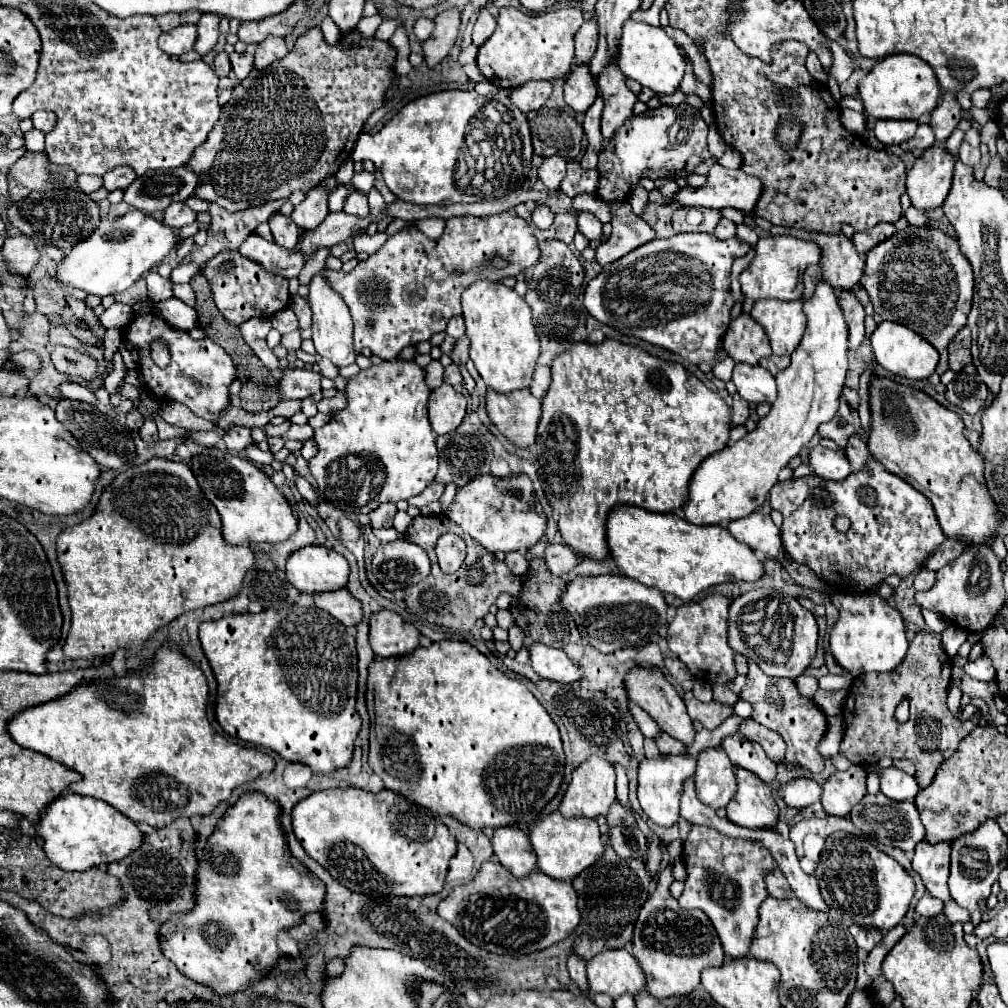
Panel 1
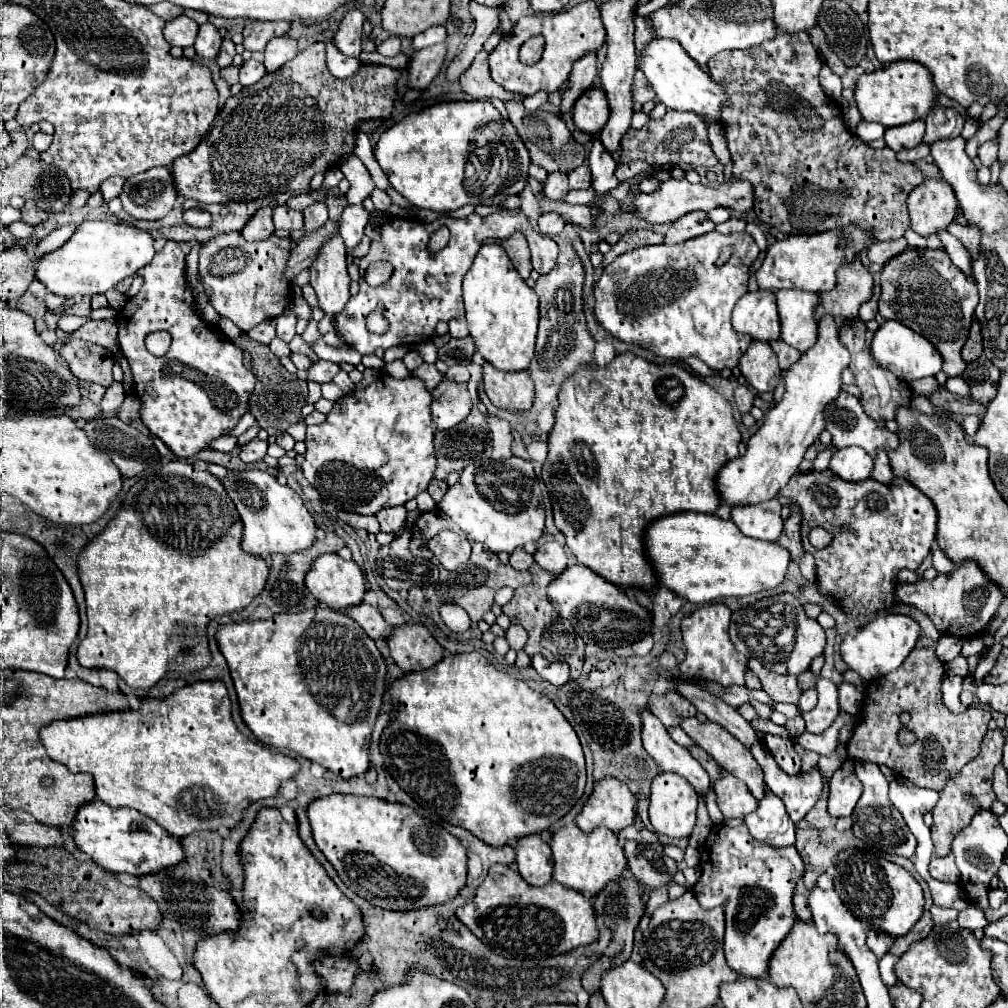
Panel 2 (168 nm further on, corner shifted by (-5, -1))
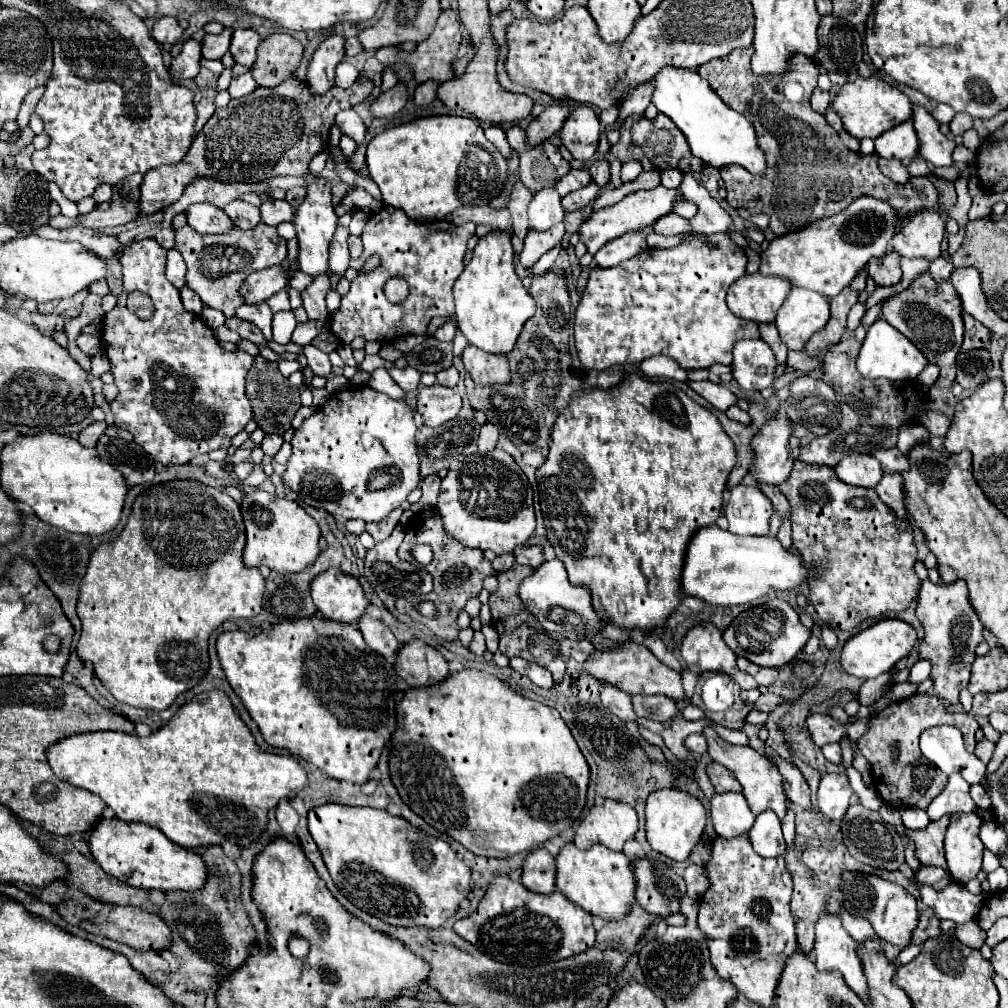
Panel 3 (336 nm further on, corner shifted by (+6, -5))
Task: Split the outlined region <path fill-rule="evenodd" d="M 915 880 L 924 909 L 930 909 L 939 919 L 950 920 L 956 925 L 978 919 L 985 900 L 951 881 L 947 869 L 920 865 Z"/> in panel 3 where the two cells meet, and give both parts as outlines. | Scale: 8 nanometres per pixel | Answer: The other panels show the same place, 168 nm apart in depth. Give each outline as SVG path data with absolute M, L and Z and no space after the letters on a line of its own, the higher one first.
M920 865L915 880L927 884L928 887L935 888L937 891L942 890L947 884L951 883L951 877L947 869L924 865Z
M951 881L942 890L917 882L924 909L930 909L939 919L947 919L957 924L977 920L981 905L985 901L980 895L970 893L965 886Z

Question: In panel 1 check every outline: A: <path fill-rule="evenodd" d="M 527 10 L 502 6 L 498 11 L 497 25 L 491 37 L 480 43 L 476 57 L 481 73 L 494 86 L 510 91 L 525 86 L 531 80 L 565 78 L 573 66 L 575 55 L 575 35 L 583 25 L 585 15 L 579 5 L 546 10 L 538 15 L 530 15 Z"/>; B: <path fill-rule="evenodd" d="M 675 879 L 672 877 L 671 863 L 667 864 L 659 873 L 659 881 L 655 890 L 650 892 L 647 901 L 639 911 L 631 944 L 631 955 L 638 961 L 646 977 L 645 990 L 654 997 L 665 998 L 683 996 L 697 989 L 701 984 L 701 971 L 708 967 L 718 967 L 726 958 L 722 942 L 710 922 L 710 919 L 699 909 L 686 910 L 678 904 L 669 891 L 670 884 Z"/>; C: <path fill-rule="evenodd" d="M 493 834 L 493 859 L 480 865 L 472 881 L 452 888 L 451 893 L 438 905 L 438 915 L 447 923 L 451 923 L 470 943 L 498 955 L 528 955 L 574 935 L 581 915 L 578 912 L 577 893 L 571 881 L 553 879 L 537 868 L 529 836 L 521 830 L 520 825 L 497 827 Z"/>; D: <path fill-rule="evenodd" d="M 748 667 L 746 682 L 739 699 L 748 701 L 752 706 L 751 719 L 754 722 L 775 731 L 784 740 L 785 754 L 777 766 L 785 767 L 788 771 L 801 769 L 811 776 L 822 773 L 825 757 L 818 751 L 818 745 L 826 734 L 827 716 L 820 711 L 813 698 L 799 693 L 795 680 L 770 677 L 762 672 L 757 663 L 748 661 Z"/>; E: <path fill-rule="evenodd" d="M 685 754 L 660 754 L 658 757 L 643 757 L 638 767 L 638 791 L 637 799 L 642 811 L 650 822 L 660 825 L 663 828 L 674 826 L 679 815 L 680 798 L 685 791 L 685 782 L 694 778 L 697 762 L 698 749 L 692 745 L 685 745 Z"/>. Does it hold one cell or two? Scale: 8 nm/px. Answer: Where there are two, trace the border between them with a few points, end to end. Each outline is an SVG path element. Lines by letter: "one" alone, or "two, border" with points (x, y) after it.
A: one
B: one
C: two, border (493, 859), (496, 859), (516, 877), (524, 876), (536, 868)
D: one
E: one

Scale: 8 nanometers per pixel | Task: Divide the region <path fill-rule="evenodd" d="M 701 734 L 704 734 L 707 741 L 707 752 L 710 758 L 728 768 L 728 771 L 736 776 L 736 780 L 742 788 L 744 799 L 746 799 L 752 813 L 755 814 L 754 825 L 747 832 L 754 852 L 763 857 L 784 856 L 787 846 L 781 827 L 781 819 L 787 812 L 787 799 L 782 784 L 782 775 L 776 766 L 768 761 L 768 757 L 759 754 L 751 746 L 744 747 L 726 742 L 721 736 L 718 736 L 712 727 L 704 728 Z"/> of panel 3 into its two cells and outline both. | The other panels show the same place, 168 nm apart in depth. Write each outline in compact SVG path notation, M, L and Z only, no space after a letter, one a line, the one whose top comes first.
M707 727L702 730L702 733L707 741L707 752L710 758L728 768L736 776L736 780L740 783L742 794L746 803L755 815L763 813L764 811L772 811L778 815L778 818L783 819L787 812L787 799L784 793L782 784L782 775L776 769L776 766L768 761L768 757L759 754L751 746L744 747L743 745L734 745L726 742L721 736L718 736L716 730L712 727Z
M772 809L755 815L754 825L747 832L754 852L763 857L784 856L787 850L781 818Z

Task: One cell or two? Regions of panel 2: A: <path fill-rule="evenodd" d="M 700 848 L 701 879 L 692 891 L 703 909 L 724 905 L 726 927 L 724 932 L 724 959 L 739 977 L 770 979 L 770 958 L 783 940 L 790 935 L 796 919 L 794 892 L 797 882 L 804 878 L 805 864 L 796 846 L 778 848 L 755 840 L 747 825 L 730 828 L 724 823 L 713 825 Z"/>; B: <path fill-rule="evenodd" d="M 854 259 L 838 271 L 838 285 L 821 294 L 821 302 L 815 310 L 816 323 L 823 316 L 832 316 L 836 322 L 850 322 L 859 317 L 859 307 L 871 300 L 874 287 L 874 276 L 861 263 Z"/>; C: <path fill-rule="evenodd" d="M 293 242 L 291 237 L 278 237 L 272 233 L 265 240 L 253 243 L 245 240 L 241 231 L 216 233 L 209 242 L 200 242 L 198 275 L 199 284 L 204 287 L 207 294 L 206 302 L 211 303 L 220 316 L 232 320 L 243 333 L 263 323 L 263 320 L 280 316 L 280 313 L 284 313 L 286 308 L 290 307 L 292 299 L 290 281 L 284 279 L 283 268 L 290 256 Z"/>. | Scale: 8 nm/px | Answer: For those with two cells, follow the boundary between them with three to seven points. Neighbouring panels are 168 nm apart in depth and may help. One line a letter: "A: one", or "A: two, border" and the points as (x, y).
A: one
B: one
C: one

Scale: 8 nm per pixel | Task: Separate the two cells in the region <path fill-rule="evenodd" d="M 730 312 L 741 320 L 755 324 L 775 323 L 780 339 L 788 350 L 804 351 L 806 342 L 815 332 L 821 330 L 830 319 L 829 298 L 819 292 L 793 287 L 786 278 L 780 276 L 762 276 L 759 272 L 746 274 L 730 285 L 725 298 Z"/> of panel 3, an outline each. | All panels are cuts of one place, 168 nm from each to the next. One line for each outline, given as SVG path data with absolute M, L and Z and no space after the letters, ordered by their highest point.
M755 272L730 285L725 300L730 312L741 320L757 325L772 324L792 287L786 278Z
M792 287L780 306L775 326L788 350L804 351L806 342L830 319L829 298L819 292Z

